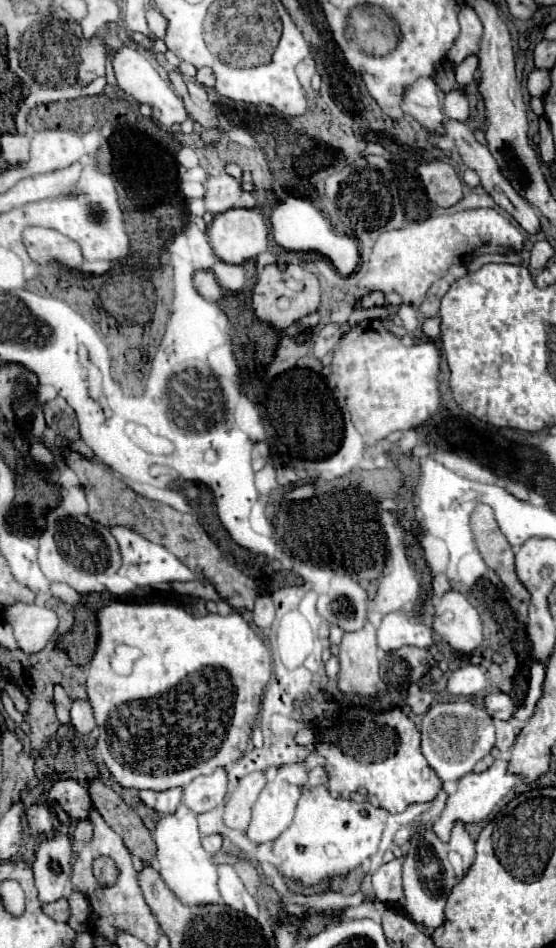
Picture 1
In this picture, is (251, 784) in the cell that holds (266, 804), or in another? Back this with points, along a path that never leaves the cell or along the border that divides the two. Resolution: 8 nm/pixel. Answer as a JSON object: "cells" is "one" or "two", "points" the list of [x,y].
{"cells":"two","points":[[247,829],[252,819],[253,805],[257,802],[257,799],[259,798],[259,795],[261,794],[261,791],[263,789]]}

